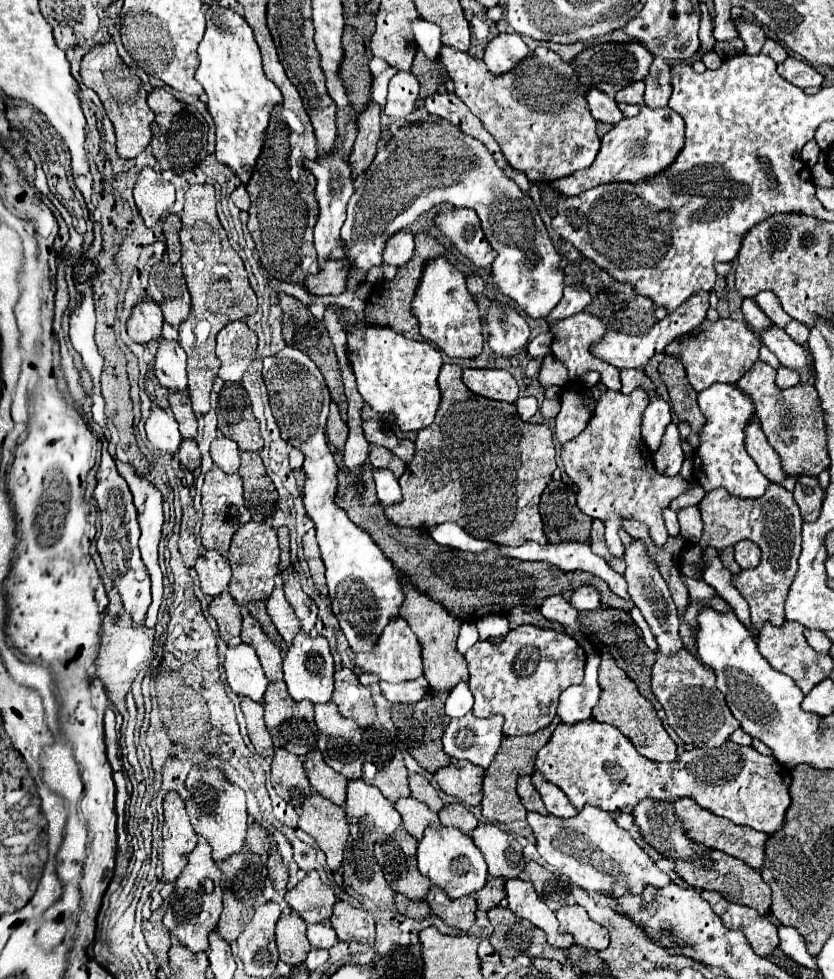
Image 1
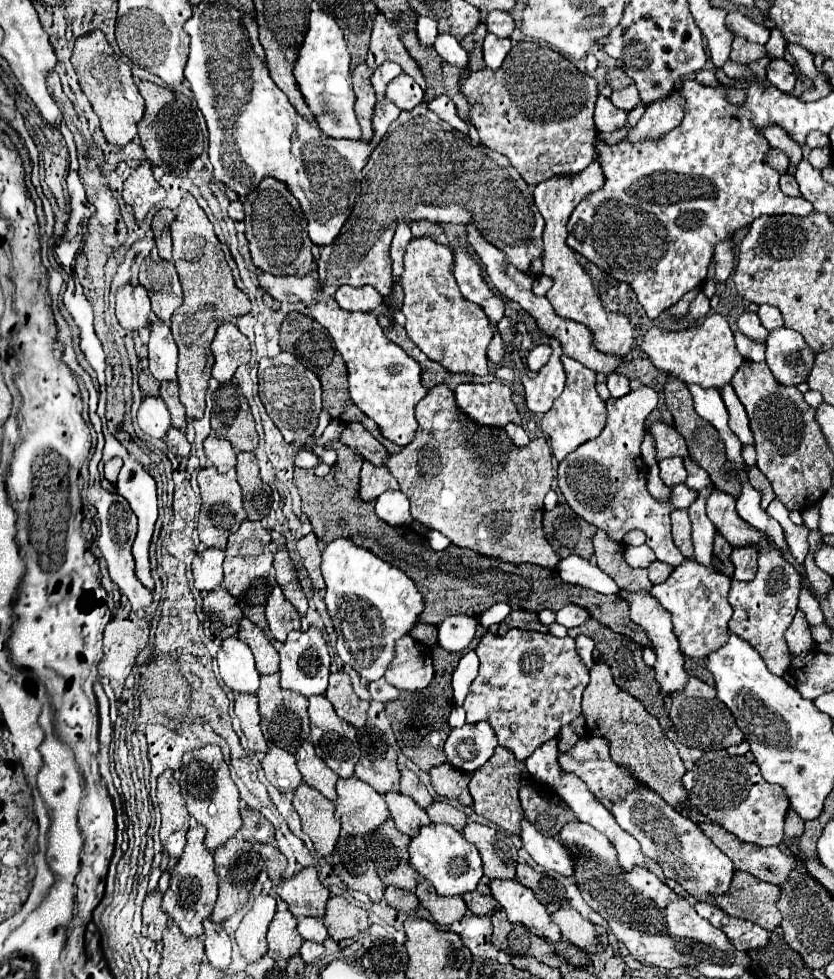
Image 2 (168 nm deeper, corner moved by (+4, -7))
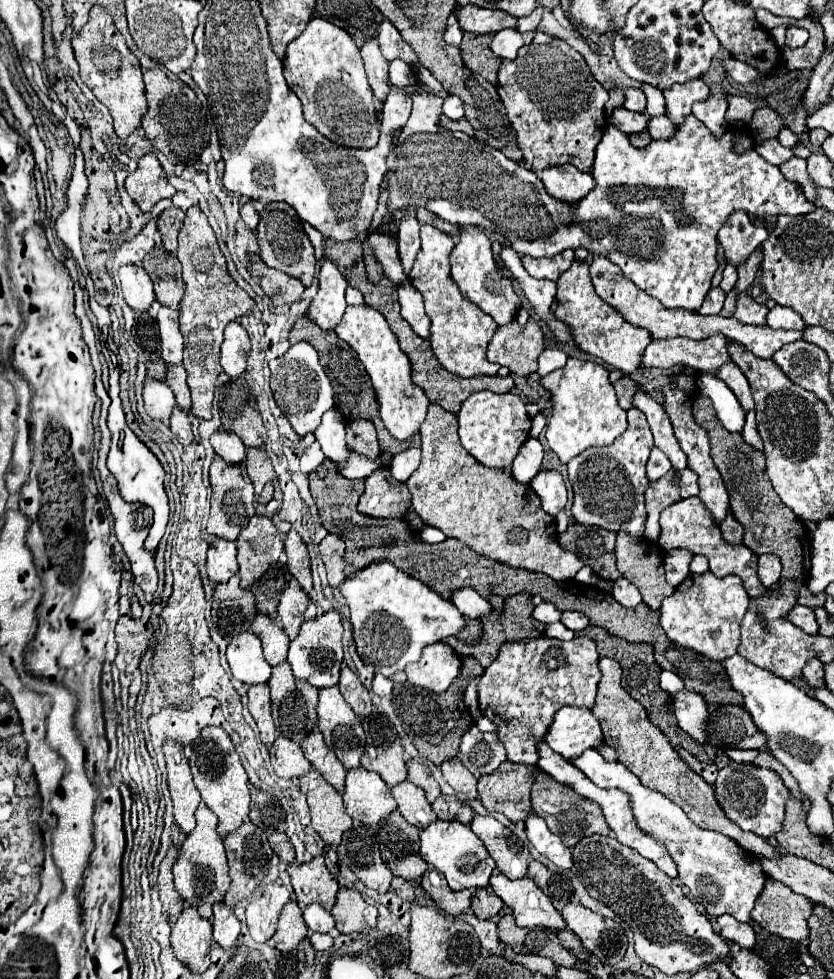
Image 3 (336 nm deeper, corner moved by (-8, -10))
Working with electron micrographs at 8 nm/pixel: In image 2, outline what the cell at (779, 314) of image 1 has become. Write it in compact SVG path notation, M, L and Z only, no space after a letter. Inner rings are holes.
M761 305L759 311L757 311L761 323L765 329L773 331L777 327L783 327L783 319L781 319L781 311L777 307L771 307L771 305Z

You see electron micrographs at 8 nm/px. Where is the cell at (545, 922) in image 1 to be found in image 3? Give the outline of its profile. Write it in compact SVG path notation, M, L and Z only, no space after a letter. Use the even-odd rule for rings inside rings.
M495 872L491 876L491 888L505 906L513 910L517 926L545 926L549 930L563 930L567 926L551 900L533 880L511 880L501 872Z

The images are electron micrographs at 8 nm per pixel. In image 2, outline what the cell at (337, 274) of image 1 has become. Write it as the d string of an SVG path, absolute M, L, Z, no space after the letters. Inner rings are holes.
M259 273L257 275L259 285L271 295L273 299L281 303L313 303L319 297L317 281L313 281L311 275L305 277L273 277L271 273Z

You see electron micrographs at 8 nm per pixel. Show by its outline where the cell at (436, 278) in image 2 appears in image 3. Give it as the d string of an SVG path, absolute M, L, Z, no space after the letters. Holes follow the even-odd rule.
M433 226L421 228L421 250L415 258L415 264L409 272L411 284L423 294L425 300L425 314L431 320L431 336L429 344L435 354L435 358L445 366L449 372L461 376L461 378L473 378L473 376L493 376L501 366L487 360L485 352L489 346L489 340L497 332L495 320L489 318L489 314L481 312L477 304L473 304L469 298L463 296L457 282L451 278L451 250L455 248L455 240L441 230Z

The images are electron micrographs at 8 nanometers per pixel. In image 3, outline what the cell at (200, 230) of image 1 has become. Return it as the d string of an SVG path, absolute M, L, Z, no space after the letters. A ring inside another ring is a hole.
M197 206L187 210L183 228L179 232L177 258L183 266L185 280L185 296L181 300L179 326L185 338L183 362L187 370L187 386L193 398L191 414L209 420L215 396L215 380L221 374L219 346L223 342L223 330L229 322L245 316L247 312L253 312L257 308L257 302L241 286L237 286L237 282L227 272L227 262L219 250L215 232L209 226L207 216Z

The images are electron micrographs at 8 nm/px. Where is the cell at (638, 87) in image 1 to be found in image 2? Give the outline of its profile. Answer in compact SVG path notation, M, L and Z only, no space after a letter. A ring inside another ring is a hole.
M629 85L629 87L621 89L621 91L613 91L611 101L613 101L615 107L619 107L623 111L631 111L631 109L635 109L639 105L641 99L639 99L639 93L637 93L637 87Z

